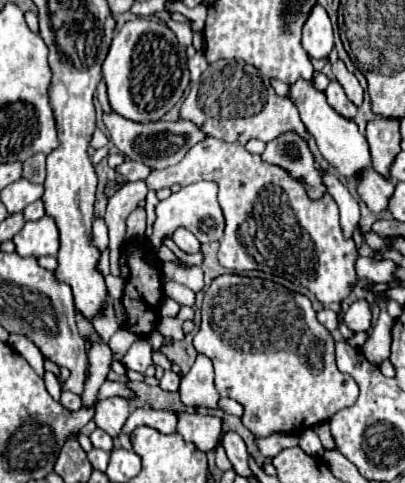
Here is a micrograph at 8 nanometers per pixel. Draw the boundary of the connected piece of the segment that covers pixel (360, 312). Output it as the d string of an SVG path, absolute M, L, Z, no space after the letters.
M356 301L344 313L344 323L352 331L366 331L370 327L370 305L366 301Z

